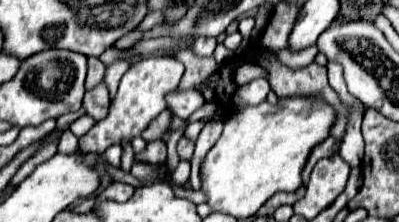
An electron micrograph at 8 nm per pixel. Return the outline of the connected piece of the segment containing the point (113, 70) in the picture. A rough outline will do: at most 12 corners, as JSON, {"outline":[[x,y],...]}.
{"outline":[[119,61],[106,68],[104,82],[111,100],[131,64]]}

